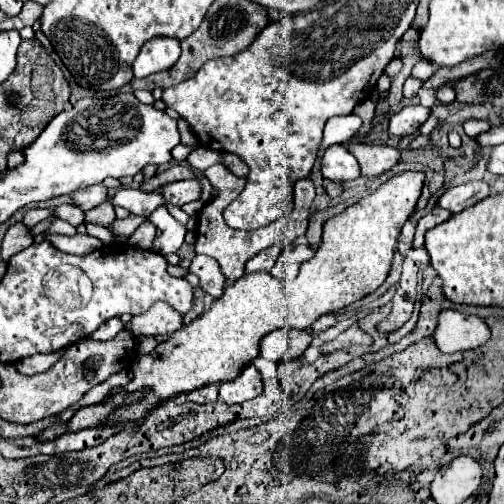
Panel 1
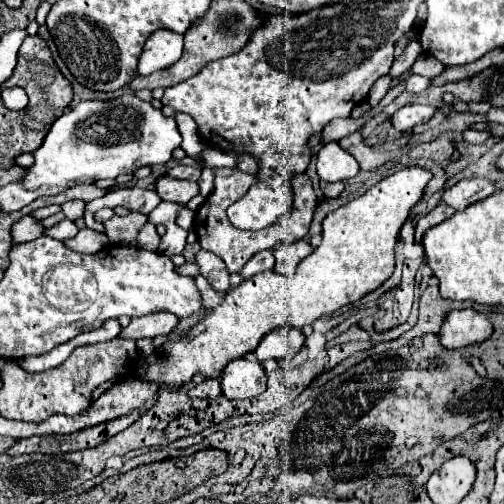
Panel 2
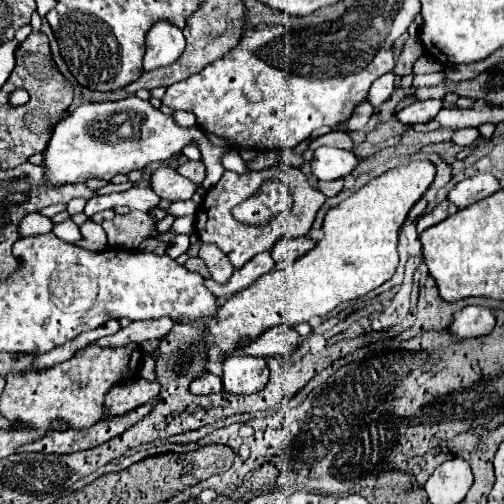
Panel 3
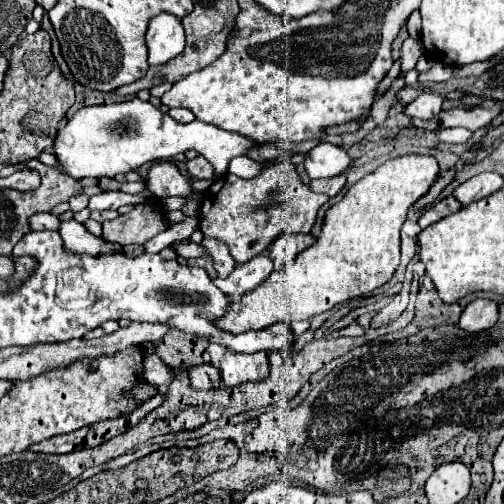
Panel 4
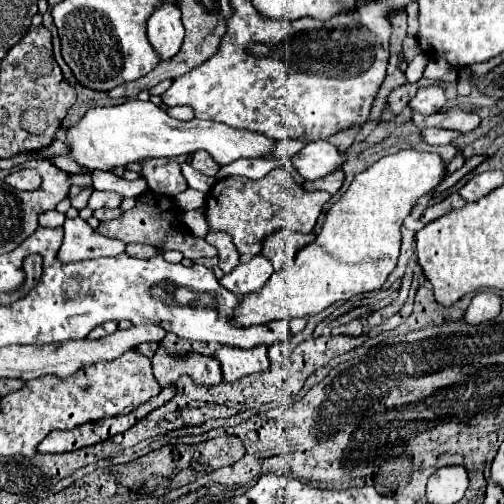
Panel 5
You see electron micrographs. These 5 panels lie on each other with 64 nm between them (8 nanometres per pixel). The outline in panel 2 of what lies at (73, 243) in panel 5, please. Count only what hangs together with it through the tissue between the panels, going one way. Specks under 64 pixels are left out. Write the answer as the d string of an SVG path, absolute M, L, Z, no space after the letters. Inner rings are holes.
M62 220L58 224L54 224L52 228L48 228L48 236L56 238L56 240L66 240L66 238L74 238L78 234L78 228L74 222L70 220Z

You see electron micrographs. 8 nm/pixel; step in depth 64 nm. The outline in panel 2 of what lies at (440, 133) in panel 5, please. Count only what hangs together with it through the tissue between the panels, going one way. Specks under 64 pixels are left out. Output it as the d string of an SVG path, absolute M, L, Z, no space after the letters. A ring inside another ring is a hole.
M464 130L464 138L466 138L466 142L480 144L480 142L486 142L488 138L494 138L494 134L492 134L492 132L476 132L476 130Z

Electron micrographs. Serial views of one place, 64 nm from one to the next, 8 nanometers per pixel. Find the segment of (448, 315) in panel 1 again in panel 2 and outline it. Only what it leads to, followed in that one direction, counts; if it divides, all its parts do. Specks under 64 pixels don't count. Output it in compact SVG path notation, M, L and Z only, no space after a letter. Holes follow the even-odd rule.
M452 310L444 318L444 324L438 332L440 344L444 348L456 350L468 344L480 344L492 336L492 324L488 314L472 310Z

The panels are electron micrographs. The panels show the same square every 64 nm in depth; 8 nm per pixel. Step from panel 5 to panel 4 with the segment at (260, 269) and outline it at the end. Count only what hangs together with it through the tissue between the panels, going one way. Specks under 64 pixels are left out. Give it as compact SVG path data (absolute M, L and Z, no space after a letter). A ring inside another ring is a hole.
M266 254L254 256L246 264L238 264L228 278L216 278L216 286L226 296L242 296L244 292L254 290L262 280L272 272L272 260Z

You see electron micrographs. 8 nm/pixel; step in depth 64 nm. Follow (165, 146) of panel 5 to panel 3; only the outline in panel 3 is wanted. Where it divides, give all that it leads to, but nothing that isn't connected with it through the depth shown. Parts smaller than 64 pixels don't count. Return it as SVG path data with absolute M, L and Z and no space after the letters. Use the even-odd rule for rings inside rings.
M128 96L116 102L90 102L78 106L72 114L54 126L48 148L44 150L44 186L64 186L74 182L86 182L88 178L112 180L116 174L128 174L140 170L152 162L166 162L186 144L198 144L202 152L202 162L206 166L206 178L201 186L204 190L212 188L224 168L220 156L226 152L226 142L202 128L180 128L172 116L162 114L150 102L138 96Z

